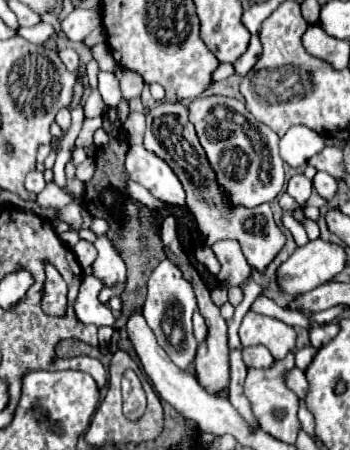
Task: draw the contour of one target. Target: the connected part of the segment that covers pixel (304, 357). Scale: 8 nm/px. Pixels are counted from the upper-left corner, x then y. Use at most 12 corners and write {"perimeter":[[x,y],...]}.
{"perimeter":[[315,347],[295,349],[295,365],[299,369],[307,369]]}

